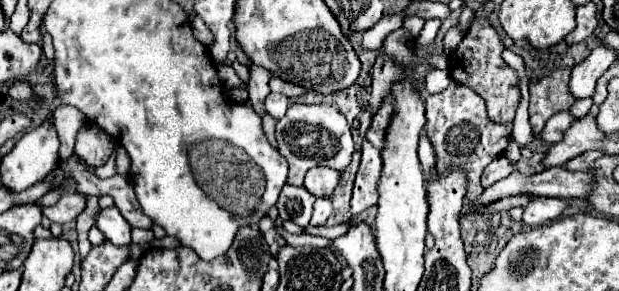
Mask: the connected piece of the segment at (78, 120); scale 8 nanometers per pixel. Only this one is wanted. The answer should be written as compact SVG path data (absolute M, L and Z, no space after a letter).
M60 105L58 109L54 109L52 119L60 139L60 159L66 159L73 154L78 129L82 129L86 117L82 117L82 113L78 113L78 109L74 109L72 105Z

